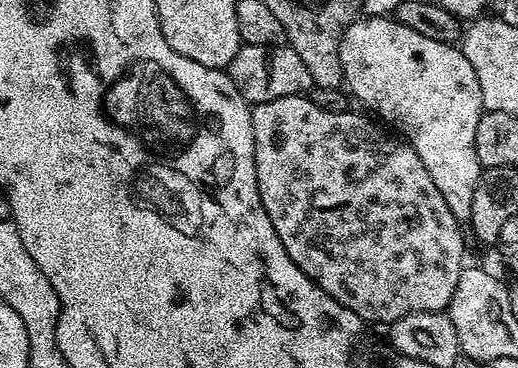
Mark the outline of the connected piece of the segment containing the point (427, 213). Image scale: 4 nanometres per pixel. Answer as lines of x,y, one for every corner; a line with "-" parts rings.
307,94
273,98
273,102
257,104
251,108
257,186
261,194
261,202
265,206
265,214
269,214
269,222
273,222
273,230
277,230
277,238
281,238
281,246
285,246
289,258
293,258
295,265
317,287
325,290
337,302
341,302
341,306
353,310
353,314
357,314
362,320
372,325
375,323
390,326
394,320
405,318
405,314
441,312
450,309
453,290
457,290
457,278
461,278
465,267
465,261
463,261
464,225
455,217
453,210
449,210
449,202
441,198
441,190
437,190
433,178
429,178
429,170
425,170
425,162
417,158
411,145
394,135
386,136
382,132
384,129
374,119
372,120
366,120
358,111
348,110
343,113
334,113
322,109
321,106
315,105
310,95

